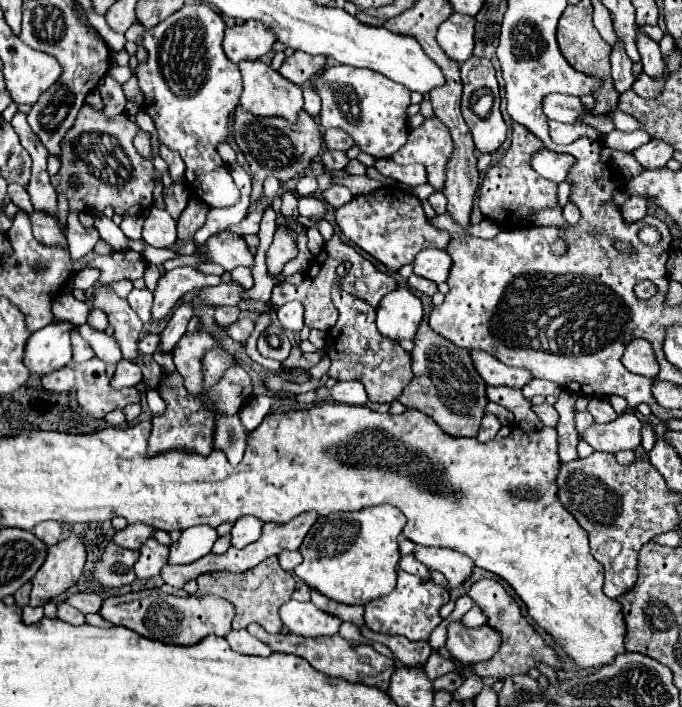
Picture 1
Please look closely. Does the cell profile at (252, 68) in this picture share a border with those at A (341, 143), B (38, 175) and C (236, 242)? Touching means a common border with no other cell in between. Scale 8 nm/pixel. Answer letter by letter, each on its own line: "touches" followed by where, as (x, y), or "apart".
A: apart
B: apart
C: apart

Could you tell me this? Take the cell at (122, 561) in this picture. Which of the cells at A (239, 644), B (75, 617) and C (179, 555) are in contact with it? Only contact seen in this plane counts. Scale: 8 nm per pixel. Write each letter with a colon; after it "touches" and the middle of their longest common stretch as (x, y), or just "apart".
A: apart
B: apart
C: apart

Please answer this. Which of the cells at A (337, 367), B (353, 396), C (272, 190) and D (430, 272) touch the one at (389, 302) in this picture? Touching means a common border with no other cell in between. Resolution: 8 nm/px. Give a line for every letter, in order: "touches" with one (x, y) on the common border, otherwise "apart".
A: touches (379, 331)
B: apart
C: apart
D: apart

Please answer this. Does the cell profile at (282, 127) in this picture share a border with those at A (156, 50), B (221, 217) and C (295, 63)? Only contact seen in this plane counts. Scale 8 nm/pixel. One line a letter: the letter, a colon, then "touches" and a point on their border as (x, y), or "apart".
A: touches (231, 118)
B: touches (250, 184)
C: apart

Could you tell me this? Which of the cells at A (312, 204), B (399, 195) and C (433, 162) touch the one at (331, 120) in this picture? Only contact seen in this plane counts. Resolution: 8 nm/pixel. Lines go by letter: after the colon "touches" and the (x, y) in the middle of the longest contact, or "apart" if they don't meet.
A: apart
B: apart
C: touches (403, 145)

